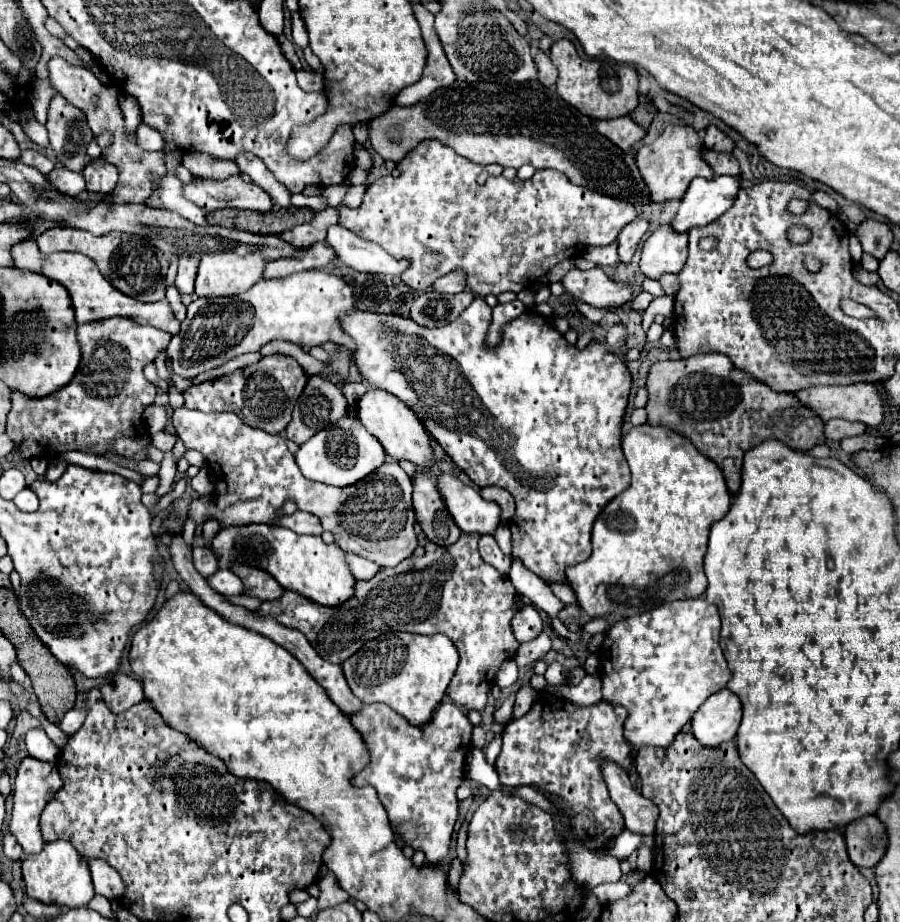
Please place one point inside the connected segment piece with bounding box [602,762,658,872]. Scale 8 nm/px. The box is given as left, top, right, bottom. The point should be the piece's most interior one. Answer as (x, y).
(640, 814)

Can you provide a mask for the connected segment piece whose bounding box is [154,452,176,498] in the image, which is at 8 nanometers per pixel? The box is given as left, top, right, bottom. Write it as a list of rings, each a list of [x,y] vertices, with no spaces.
[[[168,452],[162,460],[162,468],[158,472],[158,478],[160,478],[160,484],[158,484],[158,490],[154,492],[158,498],[168,494],[172,490],[172,482],[174,482],[174,476],[176,476],[176,464],[174,464],[174,458],[172,458],[172,452]]]

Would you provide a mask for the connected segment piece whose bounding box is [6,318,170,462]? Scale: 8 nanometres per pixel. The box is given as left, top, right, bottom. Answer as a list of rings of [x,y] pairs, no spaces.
[[[110,318],[78,326],[78,342],[82,346],[82,362],[68,386],[44,398],[12,392],[6,434],[14,442],[14,450],[24,460],[40,454],[58,456],[68,450],[92,454],[112,452],[134,462],[146,460],[146,448],[152,440],[148,430],[144,430],[142,412],[154,404],[158,390],[144,378],[142,370],[168,346],[170,336],[152,326],[138,326],[126,318]]]

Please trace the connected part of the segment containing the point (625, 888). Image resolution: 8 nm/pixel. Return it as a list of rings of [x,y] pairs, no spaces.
[[[622,880],[615,883],[603,883],[592,889],[599,901],[606,905],[610,902],[622,899],[631,892],[630,886]]]

